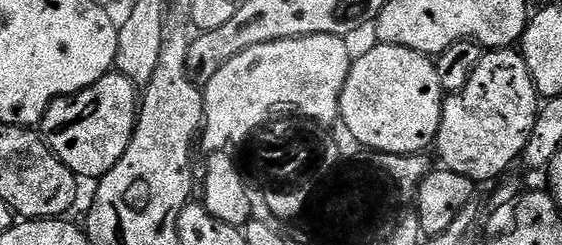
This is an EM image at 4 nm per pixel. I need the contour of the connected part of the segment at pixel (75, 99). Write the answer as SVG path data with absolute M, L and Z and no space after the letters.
M111 73L100 77L100 81L83 91L77 91L74 95L62 95L59 99L51 101L42 118L40 134L52 149L54 156L64 161L64 165L68 165L68 169L72 169L72 173L78 176L79 180L97 181L114 168L120 157L124 157L134 136L134 127L138 124L139 110L140 91L136 84L128 77Z

